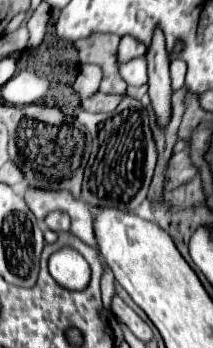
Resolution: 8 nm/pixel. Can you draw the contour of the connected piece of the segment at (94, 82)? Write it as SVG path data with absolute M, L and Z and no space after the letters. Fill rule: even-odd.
M86 65L84 69L80 69L72 89L80 97L80 101L82 101L82 99L88 99L94 93L98 93L100 81L102 81L102 69L96 67L96 65Z

